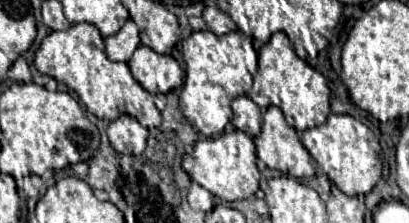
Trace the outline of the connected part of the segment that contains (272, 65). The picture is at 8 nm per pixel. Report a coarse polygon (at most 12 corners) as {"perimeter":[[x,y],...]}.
{"perimeter":[[282,31],[258,53],[250,99],[296,131],[330,115],[326,79]]}

